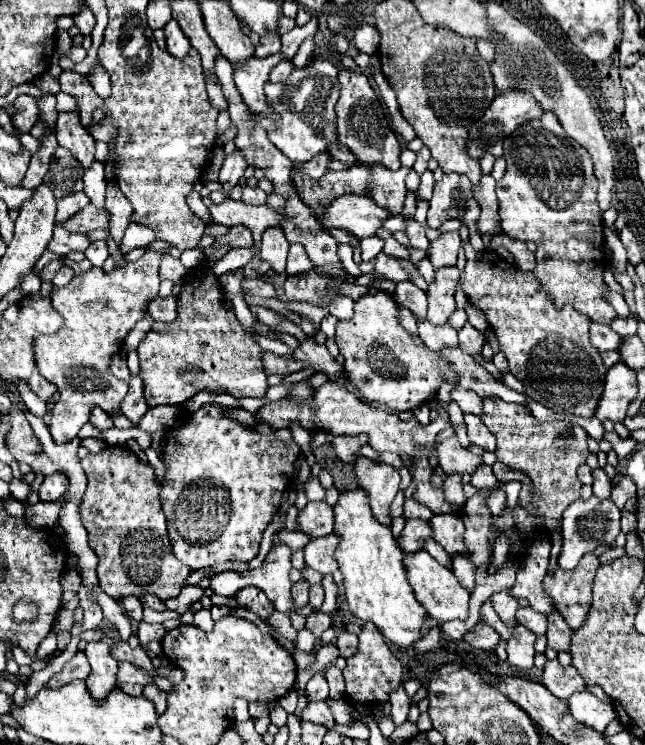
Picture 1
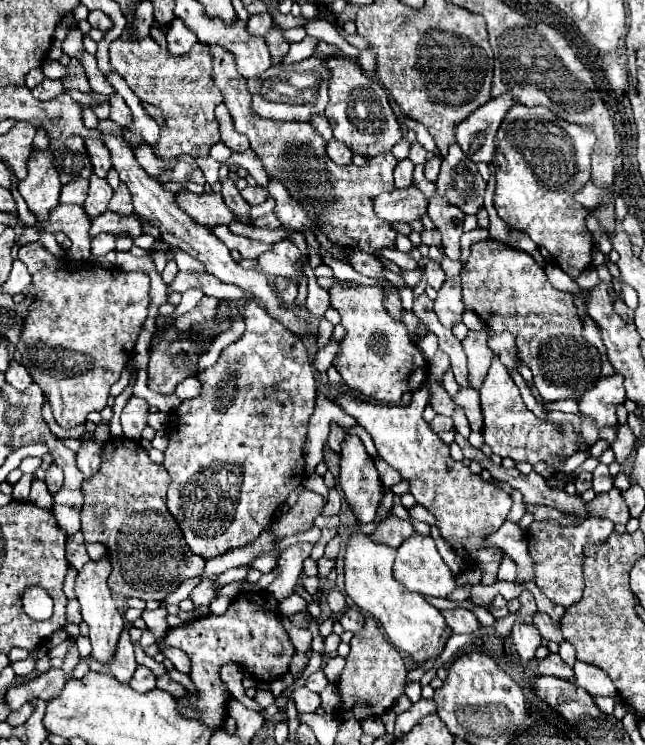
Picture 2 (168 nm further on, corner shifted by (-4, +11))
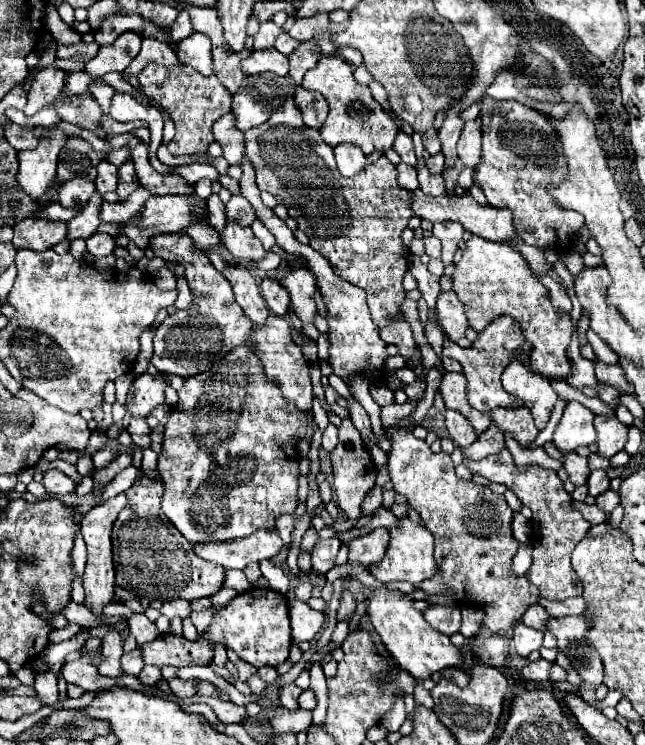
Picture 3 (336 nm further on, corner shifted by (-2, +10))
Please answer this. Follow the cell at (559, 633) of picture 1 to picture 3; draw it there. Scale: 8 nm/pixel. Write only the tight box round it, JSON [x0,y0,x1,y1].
[538,596,586,618]

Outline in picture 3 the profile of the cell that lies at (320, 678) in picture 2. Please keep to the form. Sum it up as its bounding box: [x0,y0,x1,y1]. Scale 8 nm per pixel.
[298,688,316,710]

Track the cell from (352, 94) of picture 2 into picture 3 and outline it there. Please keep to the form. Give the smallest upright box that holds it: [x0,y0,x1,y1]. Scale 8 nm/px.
[302,56,398,154]

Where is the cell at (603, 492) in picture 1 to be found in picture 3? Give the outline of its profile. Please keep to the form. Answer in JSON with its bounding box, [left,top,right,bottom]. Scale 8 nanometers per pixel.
[586,470,610,498]

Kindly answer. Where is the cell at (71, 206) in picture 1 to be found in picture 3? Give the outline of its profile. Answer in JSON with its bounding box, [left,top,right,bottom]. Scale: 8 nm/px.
[58,178,96,208]

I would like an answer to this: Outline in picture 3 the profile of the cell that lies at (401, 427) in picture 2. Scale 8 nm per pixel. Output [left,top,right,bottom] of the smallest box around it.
[388,428,540,634]

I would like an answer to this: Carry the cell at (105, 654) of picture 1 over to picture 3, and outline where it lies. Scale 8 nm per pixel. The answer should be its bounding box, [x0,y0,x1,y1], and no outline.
[80,494,128,616]

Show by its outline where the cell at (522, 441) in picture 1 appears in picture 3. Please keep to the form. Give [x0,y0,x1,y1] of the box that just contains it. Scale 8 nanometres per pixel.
[490,408,538,448]

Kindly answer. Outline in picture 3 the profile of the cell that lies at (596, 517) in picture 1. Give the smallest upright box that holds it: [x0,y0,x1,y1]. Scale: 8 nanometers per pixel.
[596,490,620,514]

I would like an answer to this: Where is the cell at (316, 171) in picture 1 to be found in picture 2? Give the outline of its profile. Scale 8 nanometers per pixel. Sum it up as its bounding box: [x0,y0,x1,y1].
[326,141,352,165]

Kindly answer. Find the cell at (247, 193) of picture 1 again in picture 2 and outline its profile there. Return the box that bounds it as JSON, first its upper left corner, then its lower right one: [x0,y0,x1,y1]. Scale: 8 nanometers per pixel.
[240,187,268,205]

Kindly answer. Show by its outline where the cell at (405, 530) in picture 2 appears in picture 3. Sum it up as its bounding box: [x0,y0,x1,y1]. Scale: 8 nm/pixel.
[348,528,390,566]

